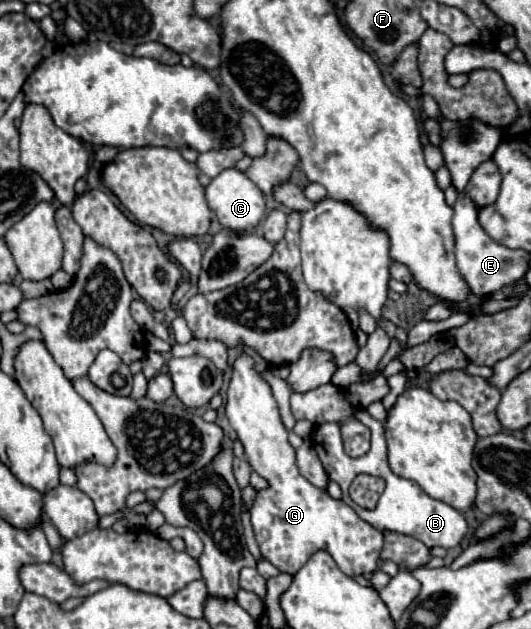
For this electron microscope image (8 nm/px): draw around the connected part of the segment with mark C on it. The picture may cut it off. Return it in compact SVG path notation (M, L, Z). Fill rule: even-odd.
M224 169L218 177L214 177L206 187L206 201L210 209L216 213L220 225L230 231L254 231L254 227L266 213L264 193L260 193L260 189L252 185L246 173L238 169Z

